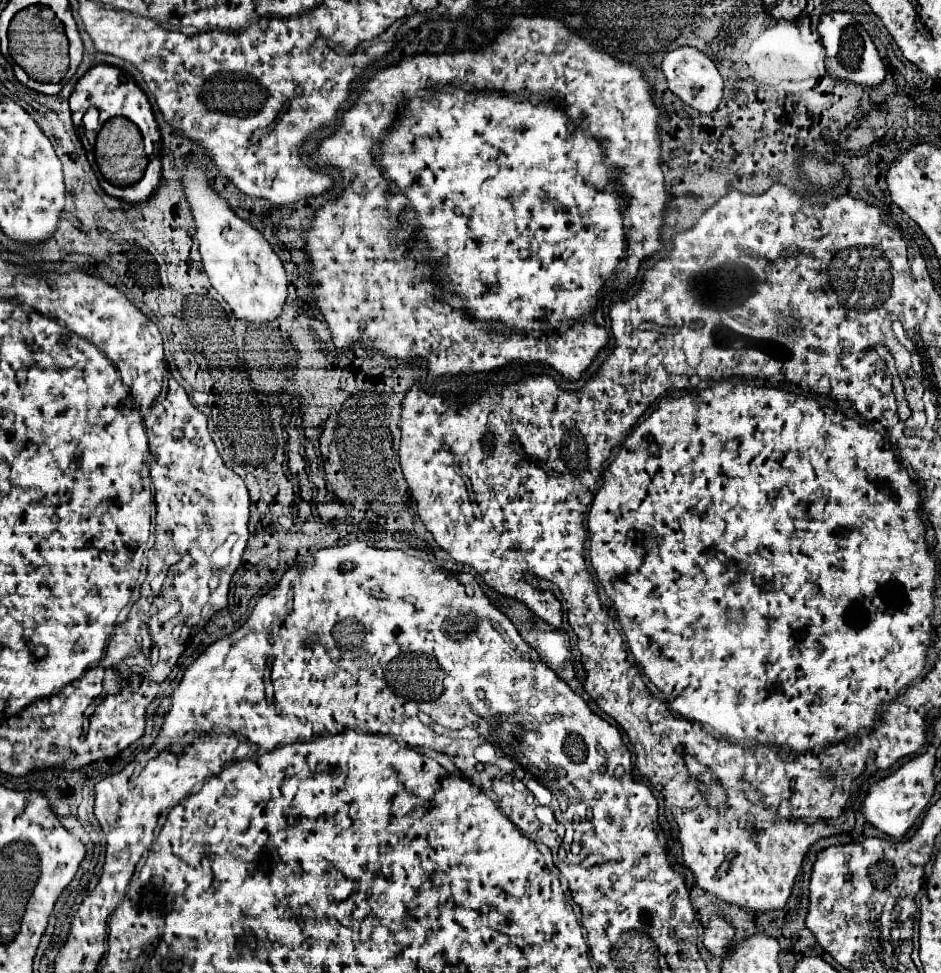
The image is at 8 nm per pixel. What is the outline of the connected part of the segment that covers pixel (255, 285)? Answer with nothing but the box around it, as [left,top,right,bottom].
[182,165,288,323]

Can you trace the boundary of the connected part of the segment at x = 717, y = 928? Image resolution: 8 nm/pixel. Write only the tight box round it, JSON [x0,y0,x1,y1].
[704,917,734,957]

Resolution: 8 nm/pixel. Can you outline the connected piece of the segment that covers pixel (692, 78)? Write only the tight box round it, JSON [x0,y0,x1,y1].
[662,47,722,113]

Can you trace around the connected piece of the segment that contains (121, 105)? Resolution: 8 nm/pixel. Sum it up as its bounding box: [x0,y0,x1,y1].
[70,65,154,135]

